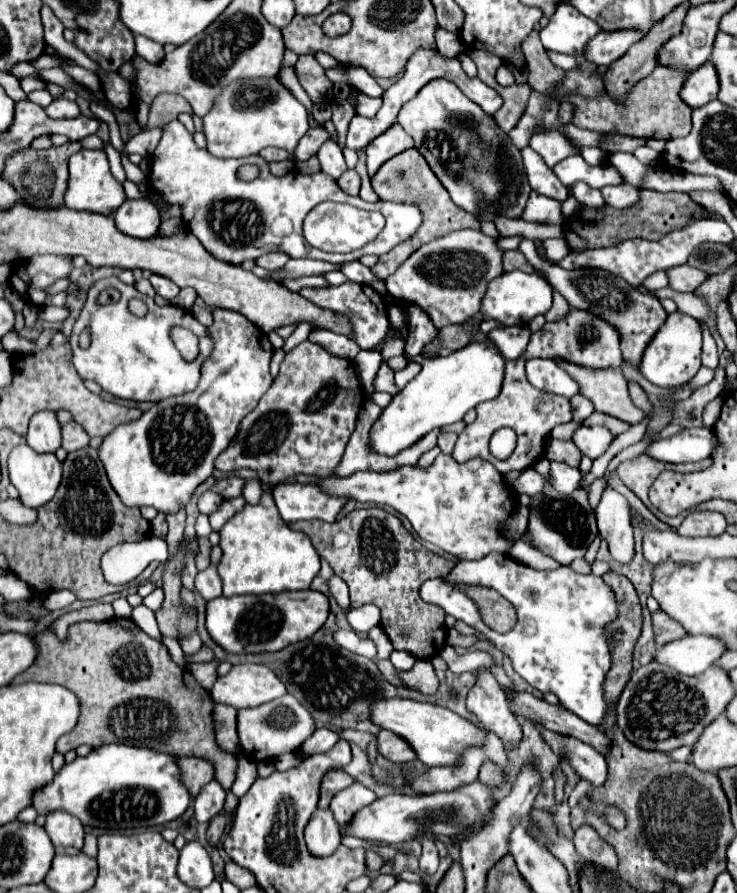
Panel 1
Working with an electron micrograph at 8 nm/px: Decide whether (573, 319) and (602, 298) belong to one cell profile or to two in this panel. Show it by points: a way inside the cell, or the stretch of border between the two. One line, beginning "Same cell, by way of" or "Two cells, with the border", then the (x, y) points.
Two cells, with the border (569, 306), (575, 306), (576, 308), (596, 313), (607, 321), (614, 323), (621, 332), (623, 360)

